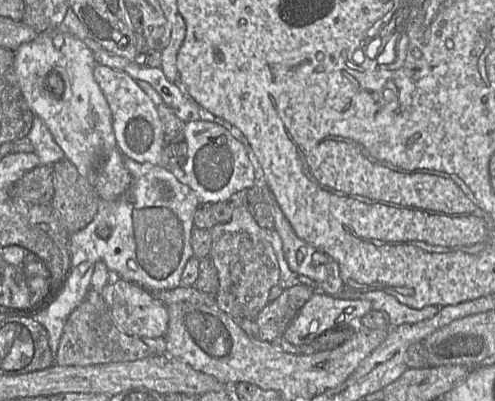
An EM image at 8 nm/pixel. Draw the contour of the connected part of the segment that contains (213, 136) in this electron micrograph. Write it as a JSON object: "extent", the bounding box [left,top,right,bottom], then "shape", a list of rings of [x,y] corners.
{"extent":[182,119,254,204],"shape":[[[200,119],[186,123],[184,141],[187,144],[187,160],[182,178],[200,202],[214,204],[225,201],[232,194],[254,186],[254,169],[245,147],[220,122]]]}

